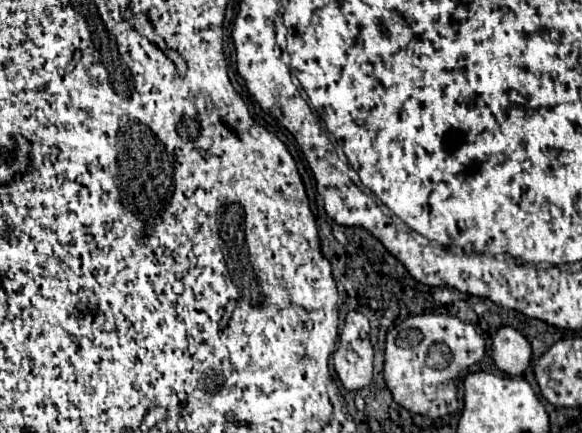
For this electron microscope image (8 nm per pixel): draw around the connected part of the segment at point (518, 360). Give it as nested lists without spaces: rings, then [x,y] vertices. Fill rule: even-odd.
[[[501,327],[493,339],[493,361],[507,375],[521,375],[531,363],[531,343],[513,327]]]

